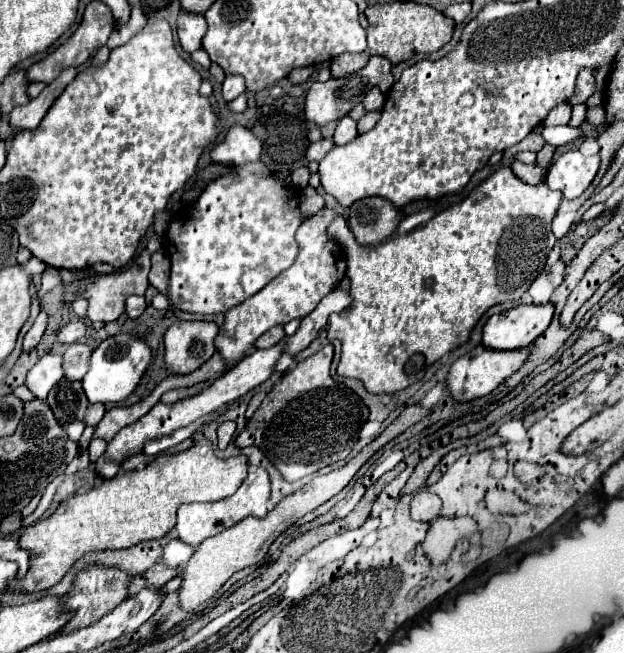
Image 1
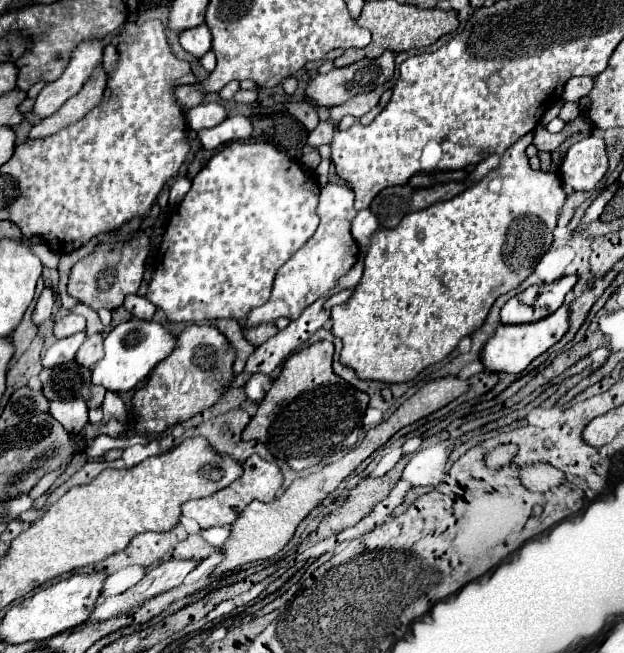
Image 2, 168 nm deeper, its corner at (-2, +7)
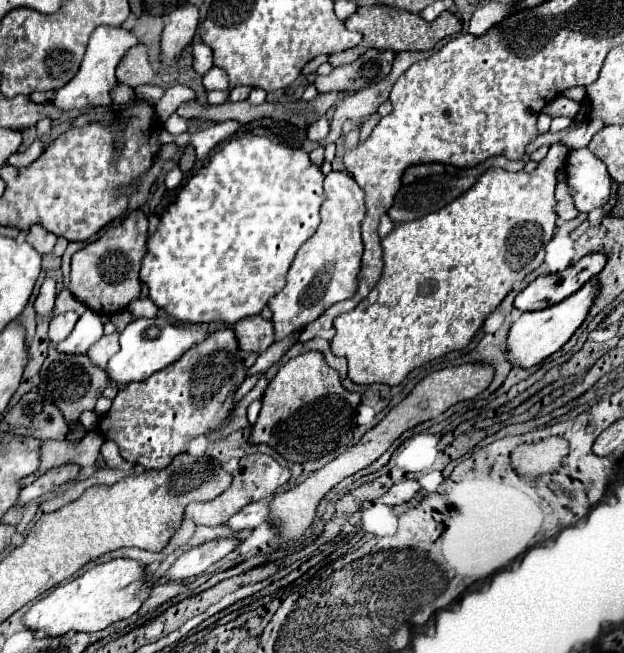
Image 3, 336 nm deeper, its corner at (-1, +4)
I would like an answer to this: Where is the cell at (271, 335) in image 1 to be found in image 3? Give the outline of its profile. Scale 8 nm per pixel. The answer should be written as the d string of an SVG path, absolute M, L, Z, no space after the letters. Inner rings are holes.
M261 315L241 319L233 325L239 347L245 353L263 353L275 341L275 329L271 321L265 321Z

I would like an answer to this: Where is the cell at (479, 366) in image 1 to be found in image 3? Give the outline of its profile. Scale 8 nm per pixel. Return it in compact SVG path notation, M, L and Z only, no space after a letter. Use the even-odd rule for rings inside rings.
M587 281L577 293L573 293L571 297L567 297L565 301L561 301L557 305L551 305L543 311L521 313L521 317L517 321L513 321L513 325L509 329L509 337L507 337L509 363L513 367L531 369L537 363L541 363L545 357L559 351L569 341L569 337L577 331L577 327L583 323L593 299L595 299L595 281Z

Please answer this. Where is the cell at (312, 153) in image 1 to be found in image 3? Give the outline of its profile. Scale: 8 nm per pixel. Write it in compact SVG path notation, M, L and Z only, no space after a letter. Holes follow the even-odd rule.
M321 117L319 121L315 121L309 129L307 129L307 137L311 141L323 141L329 133L329 121L325 117Z

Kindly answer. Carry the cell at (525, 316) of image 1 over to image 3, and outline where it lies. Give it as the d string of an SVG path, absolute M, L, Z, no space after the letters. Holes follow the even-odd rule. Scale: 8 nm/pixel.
M591 253L561 273L537 277L515 297L515 309L541 311L549 305L561 303L573 291L577 291L577 287L583 287L591 277L595 277L605 267L605 263L607 263L605 255Z

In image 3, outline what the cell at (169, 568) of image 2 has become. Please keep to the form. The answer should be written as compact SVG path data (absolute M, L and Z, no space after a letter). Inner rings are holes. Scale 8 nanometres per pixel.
M219 539L219 541L209 541L201 547L185 551L165 573L167 581L179 583L189 577L197 577L205 573L213 563L223 559L227 553L231 553L237 547L237 539Z

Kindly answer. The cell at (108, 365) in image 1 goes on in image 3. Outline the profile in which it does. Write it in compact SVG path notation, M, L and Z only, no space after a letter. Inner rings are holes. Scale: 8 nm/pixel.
M167 317L135 319L131 321L119 337L121 349L107 363L107 377L115 385L129 385L133 381L145 381L155 371L175 363L189 347L197 345L209 333L209 325L177 325Z

